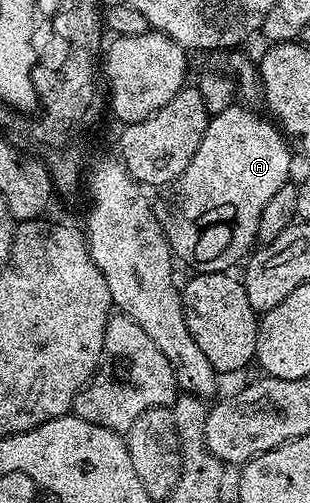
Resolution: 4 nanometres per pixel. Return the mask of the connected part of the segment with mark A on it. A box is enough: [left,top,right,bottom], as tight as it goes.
[153,104,290,274]

